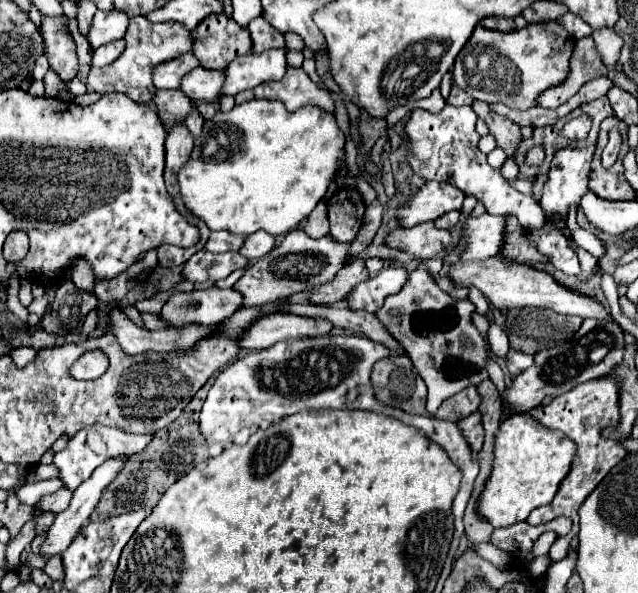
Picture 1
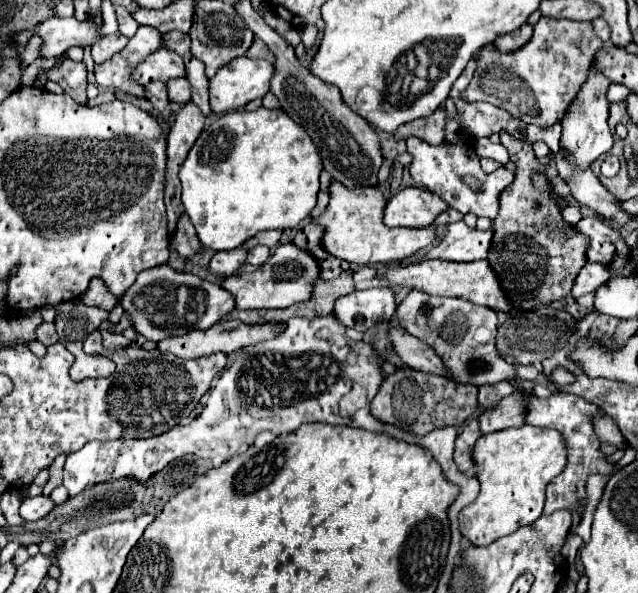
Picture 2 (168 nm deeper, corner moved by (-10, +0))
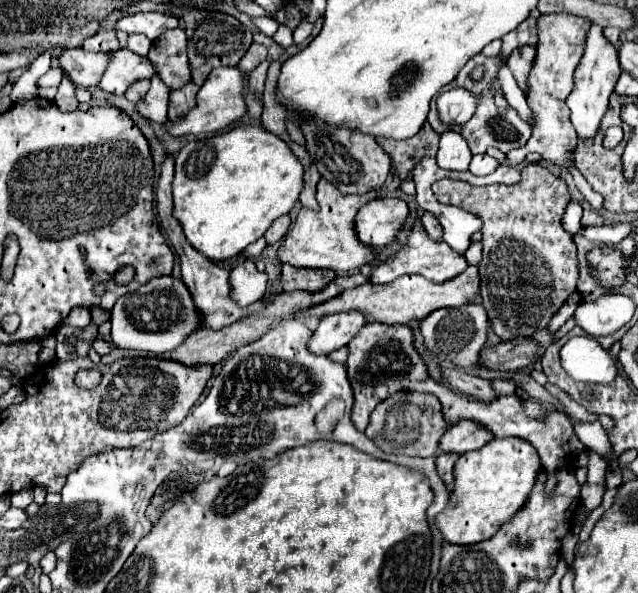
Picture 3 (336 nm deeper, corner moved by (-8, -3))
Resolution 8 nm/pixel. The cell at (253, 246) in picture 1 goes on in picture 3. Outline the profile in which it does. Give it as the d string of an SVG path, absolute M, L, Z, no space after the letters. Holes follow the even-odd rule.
M250 259L242 261L230 271L230 299L240 307L248 307L250 303L262 299L266 287L268 275L260 273Z

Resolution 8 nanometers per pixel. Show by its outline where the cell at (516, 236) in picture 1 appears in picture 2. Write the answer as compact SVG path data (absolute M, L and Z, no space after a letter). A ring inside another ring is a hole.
M506 130L500 132L500 142L516 164L516 180L500 196L500 214L492 222L494 240L488 262L500 274L500 282L504 282L516 310L536 310L552 300L564 298L572 290L574 278L586 262L588 238L562 220L560 208L550 192L540 192L532 186L530 174L534 170L544 172L544 166L534 156L532 144L514 138Z

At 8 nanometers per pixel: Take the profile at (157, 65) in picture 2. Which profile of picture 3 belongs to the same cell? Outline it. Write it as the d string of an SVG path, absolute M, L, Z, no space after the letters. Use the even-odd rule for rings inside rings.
M118 49L110 53L110 63L102 75L102 79L98 81L98 87L106 93L112 95L122 95L130 83L138 81L138 77L146 77L152 79L156 77L154 67L150 67L148 59L128 51L128 49Z

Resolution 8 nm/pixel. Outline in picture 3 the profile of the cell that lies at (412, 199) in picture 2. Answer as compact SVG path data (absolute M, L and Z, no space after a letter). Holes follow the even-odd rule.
M382 197L372 199L360 207L354 217L354 231L358 241L380 249L390 245L402 231L408 217L408 205L402 199Z

